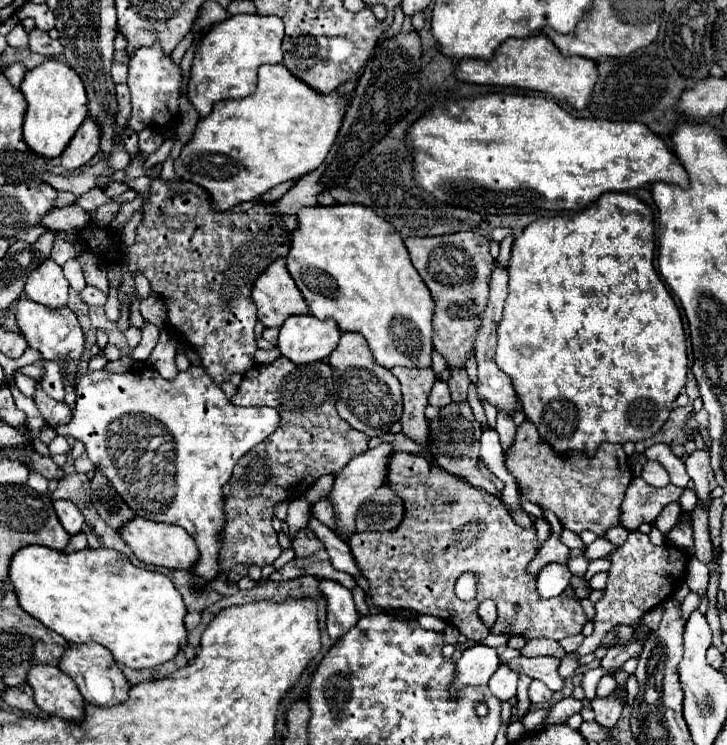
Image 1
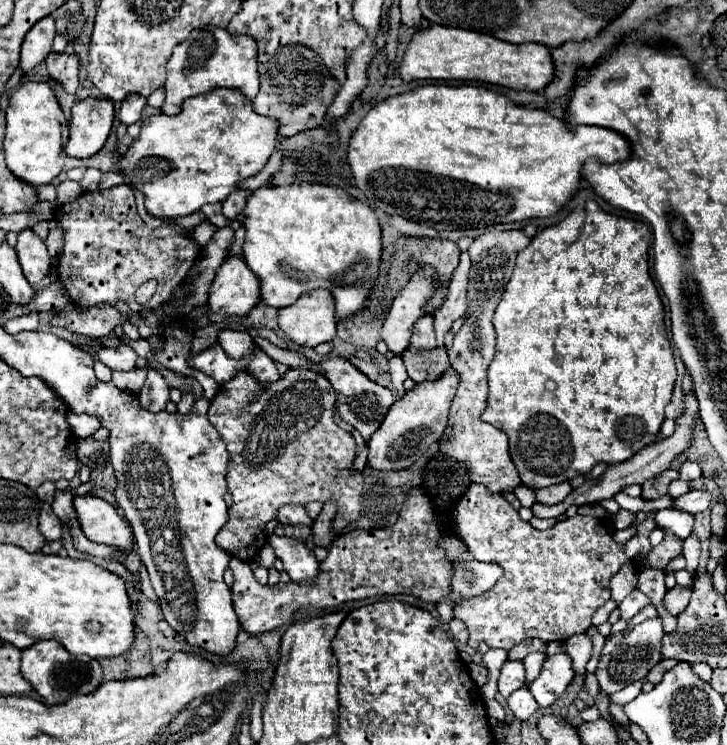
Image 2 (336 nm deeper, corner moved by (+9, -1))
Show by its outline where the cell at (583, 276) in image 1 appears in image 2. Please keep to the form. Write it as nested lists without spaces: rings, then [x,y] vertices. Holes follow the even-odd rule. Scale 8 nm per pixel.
[[[589,200],[583,210],[575,210],[563,222],[545,228],[531,238],[531,244],[517,254],[513,276],[505,288],[501,304],[495,310],[493,326],[497,332],[497,352],[489,366],[489,404],[483,414],[485,422],[501,428],[509,436],[511,460],[519,470],[521,482],[529,488],[545,488],[551,484],[567,482],[579,474],[587,474],[595,464],[617,464],[629,460],[637,450],[657,442],[661,424],[665,420],[665,406],[671,402],[675,384],[675,362],[671,344],[667,340],[663,324],[663,304],[659,292],[649,276],[649,244],[651,230],[645,222],[625,216],[615,216],[599,208],[595,200]]]

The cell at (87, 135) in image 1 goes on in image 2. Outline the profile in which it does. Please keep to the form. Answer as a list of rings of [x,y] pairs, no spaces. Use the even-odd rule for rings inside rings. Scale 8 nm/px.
[[[105,98],[77,100],[73,106],[71,136],[65,154],[71,158],[89,158],[97,154],[113,126],[113,102]]]

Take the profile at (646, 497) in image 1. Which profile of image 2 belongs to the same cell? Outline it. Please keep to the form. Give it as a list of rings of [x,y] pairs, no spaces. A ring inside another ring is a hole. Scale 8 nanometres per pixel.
[[[691,490],[679,498],[673,498],[673,508],[683,512],[703,512],[711,504],[711,494],[705,490]]]

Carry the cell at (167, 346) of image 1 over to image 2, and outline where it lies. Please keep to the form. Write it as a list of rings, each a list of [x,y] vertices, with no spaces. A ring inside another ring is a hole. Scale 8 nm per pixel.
[[[159,370],[147,372],[147,382],[139,392],[139,400],[141,400],[141,406],[149,412],[165,410],[165,404],[169,402],[169,386]]]

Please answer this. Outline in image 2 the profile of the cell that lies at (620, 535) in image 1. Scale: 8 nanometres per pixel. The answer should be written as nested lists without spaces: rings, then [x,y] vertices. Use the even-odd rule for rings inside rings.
[[[673,468],[665,470],[665,472],[649,478],[649,480],[645,480],[645,482],[641,484],[641,486],[643,486],[643,498],[645,498],[645,500],[655,500],[655,498],[665,496],[665,494],[667,494],[667,486],[669,486],[669,482],[673,482],[673,480],[677,480],[677,470],[673,470]]]

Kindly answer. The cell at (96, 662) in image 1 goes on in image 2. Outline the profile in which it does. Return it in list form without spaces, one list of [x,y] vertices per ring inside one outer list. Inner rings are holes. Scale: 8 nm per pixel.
[[[57,640],[37,642],[29,648],[25,648],[21,672],[33,684],[33,688],[45,698],[47,704],[67,702],[75,694],[91,694],[103,682],[101,664],[97,660],[85,658],[85,656],[71,656]]]

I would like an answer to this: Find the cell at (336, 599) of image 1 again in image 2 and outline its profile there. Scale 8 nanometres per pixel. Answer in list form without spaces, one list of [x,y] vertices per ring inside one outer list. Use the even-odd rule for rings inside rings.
[[[269,536],[269,546],[275,550],[275,554],[283,560],[285,572],[291,576],[293,582],[315,582],[319,576],[319,562],[315,560],[315,554],[297,540],[291,540],[287,536]]]

